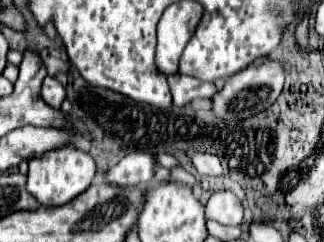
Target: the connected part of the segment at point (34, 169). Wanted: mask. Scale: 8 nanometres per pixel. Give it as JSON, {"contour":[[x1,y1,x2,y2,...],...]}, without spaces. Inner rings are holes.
{"contour":[[73,147,53,149,33,161,29,161,29,175,27,175,27,191,37,199,39,205,45,207,59,207,75,199,83,193,95,177,95,161,89,153]]}

